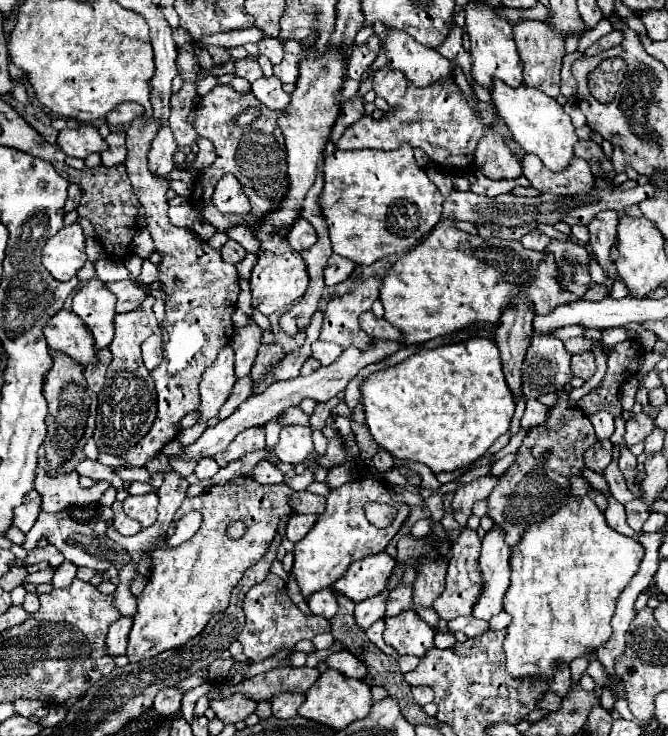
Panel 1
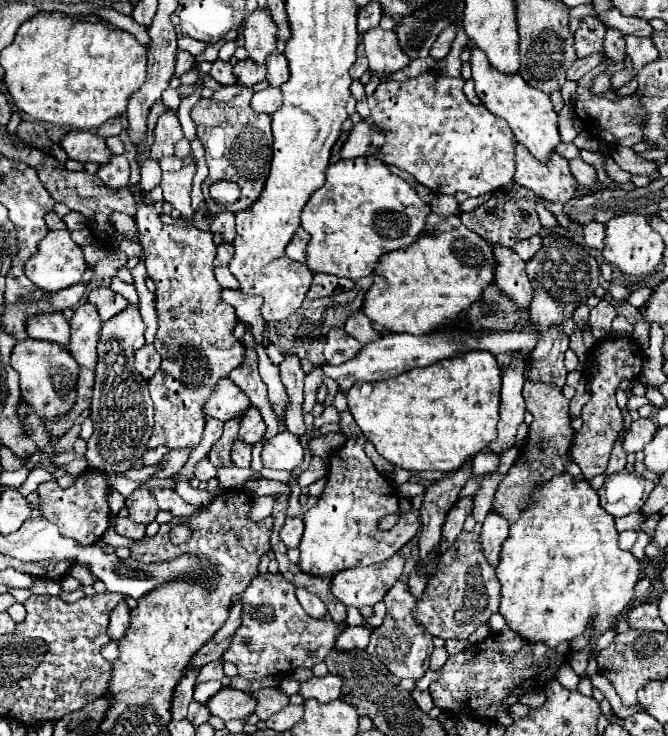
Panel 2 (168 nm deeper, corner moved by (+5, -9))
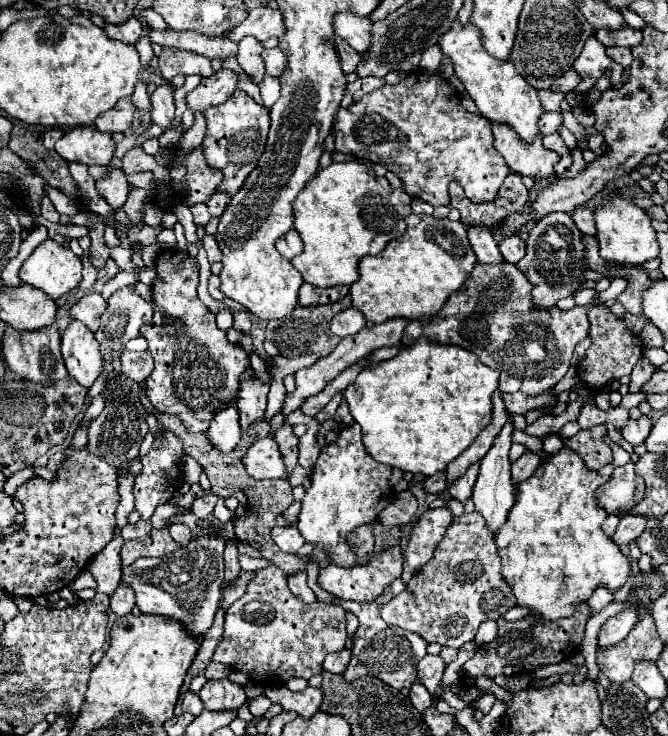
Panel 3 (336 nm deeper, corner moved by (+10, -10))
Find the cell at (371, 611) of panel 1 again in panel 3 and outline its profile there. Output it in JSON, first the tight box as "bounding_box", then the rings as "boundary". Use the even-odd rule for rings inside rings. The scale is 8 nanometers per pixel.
{"bounding_box":[322,650,350,674],"boundary":[[[340,650],[336,654],[328,654],[322,668],[332,674],[344,674],[344,670],[348,668],[348,662],[350,662],[350,650]]]}

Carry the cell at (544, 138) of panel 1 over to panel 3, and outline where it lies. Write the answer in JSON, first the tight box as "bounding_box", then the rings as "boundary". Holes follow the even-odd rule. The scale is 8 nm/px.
{"bounding_box":[438,22,544,142],"boundary":[[[454,22],[452,28],[444,36],[440,36],[438,46],[444,56],[452,60],[458,80],[464,84],[466,92],[484,118],[510,124],[524,142],[532,142],[540,134],[536,122],[544,110],[540,106],[538,92],[516,72],[510,60],[496,60],[494,56],[484,52],[484,46],[480,44],[480,30],[474,24]]]}

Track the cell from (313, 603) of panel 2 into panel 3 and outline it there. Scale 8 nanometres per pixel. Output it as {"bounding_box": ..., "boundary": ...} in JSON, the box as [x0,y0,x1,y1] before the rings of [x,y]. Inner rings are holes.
{"bounding_box":[288,572,316,604],"boundary":[[[296,572],[296,576],[288,578],[288,588],[290,588],[300,600],[304,600],[306,604],[316,602],[316,594],[314,594],[314,592],[308,588],[308,584],[306,584],[306,572]]]}

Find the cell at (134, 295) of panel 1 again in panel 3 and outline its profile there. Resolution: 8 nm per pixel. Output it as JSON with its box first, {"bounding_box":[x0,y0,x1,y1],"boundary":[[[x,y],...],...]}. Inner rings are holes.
{"bounding_box":[70,294,106,332],"boundary":[[[88,294],[70,308],[70,316],[80,320],[92,332],[100,328],[100,316],[104,312],[106,312],[106,300],[100,294]]]}

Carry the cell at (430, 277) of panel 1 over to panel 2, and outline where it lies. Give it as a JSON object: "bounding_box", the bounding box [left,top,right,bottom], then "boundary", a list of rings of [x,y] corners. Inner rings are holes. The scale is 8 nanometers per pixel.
{"bounding_box":[363,213,495,335],"boundary":[[[431,213],[425,225],[423,235],[409,245],[407,249],[391,251],[381,257],[377,269],[375,269],[375,279],[371,289],[365,295],[363,311],[365,315],[383,325],[391,333],[411,333],[411,335],[423,335],[423,333],[433,333],[437,329],[443,329],[443,323],[455,323],[459,319],[459,313],[469,309],[477,299],[481,299],[483,289],[489,287],[495,271],[495,255],[493,247],[485,243],[479,235],[473,235],[457,215],[443,217]]]}

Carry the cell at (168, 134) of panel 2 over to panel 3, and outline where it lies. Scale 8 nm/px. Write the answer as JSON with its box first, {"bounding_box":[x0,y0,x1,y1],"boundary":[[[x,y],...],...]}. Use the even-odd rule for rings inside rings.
{"bounding_box":[152,82,174,128],"boundary":[[[162,82],[152,94],[152,122],[168,128],[174,118],[174,88],[170,82]]]}

